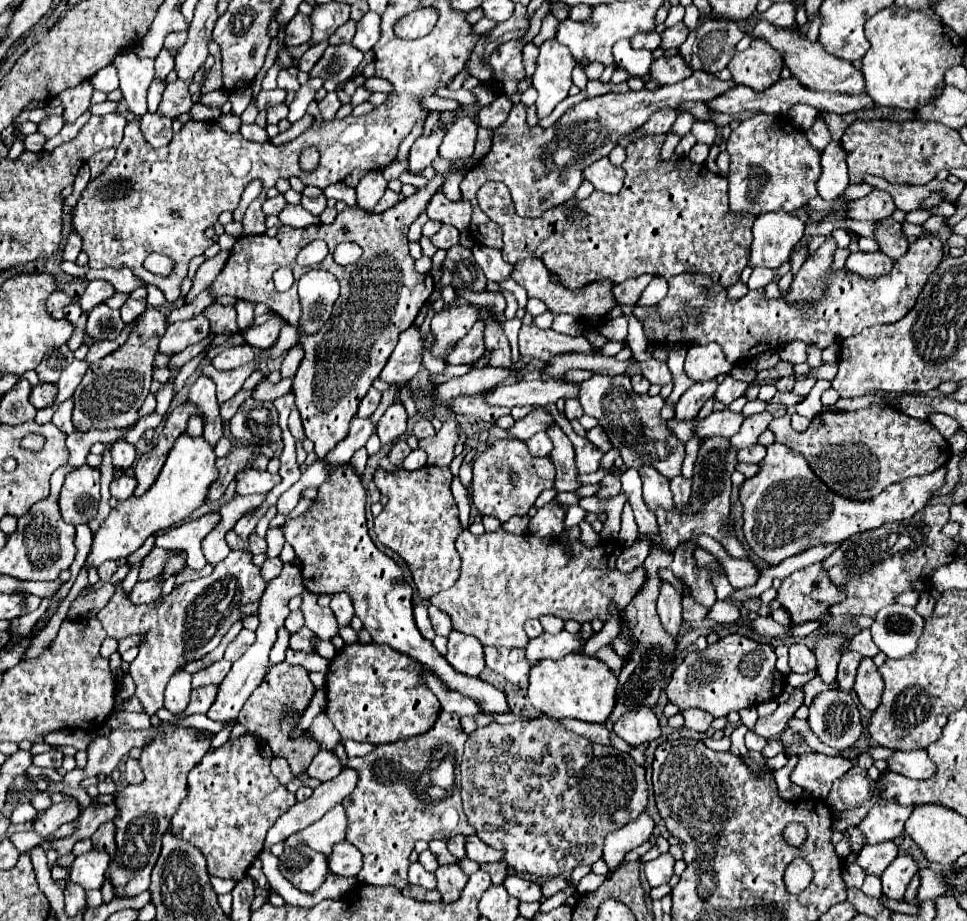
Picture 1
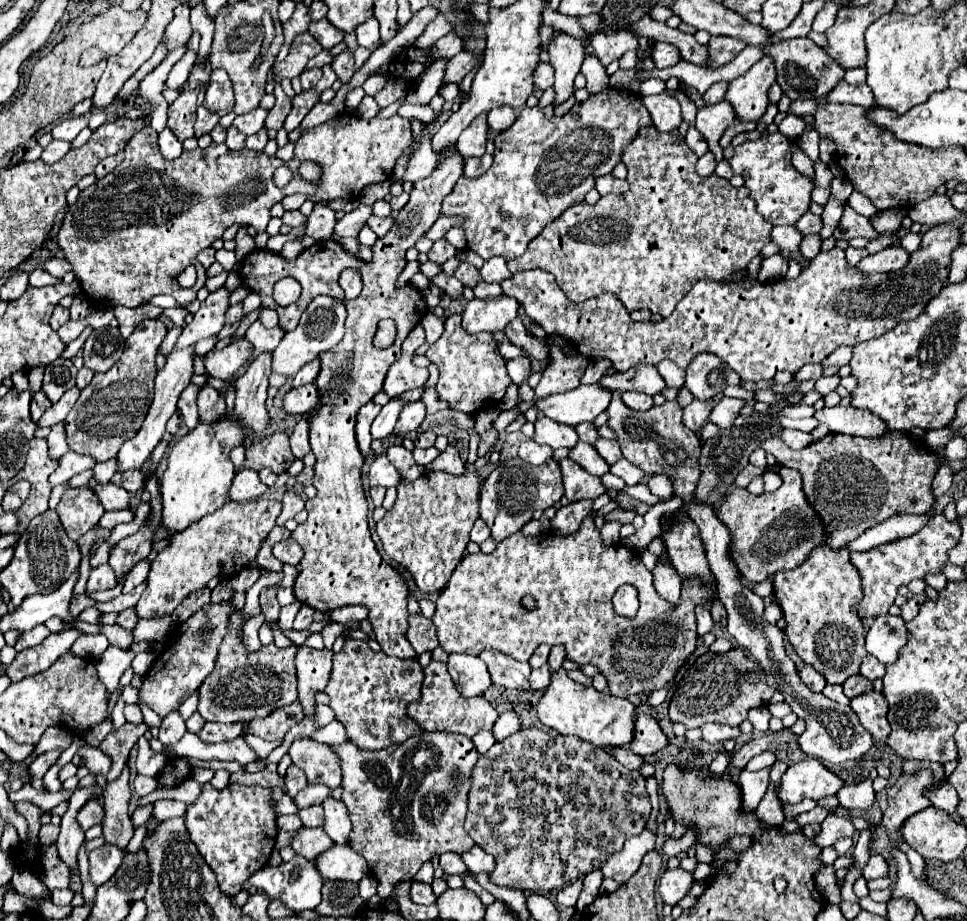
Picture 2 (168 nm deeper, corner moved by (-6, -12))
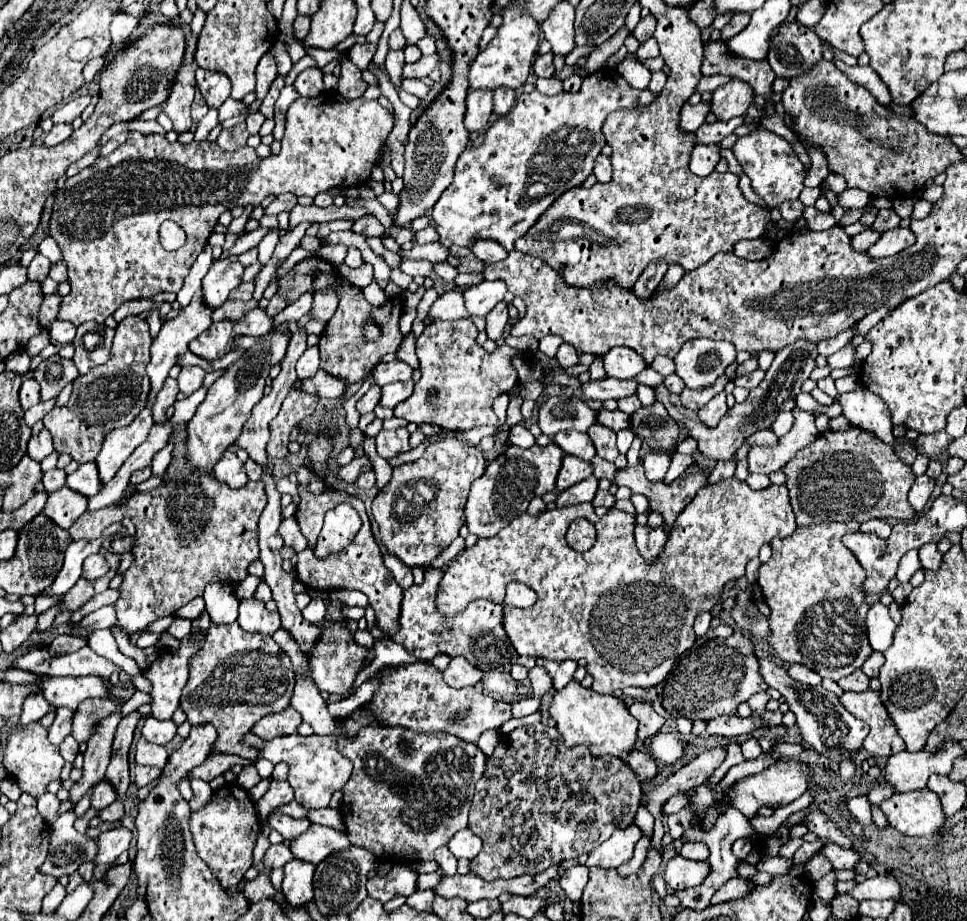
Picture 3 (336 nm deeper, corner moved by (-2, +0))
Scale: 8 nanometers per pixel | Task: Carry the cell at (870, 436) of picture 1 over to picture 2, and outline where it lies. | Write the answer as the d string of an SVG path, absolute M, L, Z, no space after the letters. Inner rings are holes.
M887 432L881 438L859 438L845 434L829 434L819 442L809 444L803 450L791 450L783 440L767 440L763 444L765 452L771 452L777 458L779 466L795 468L803 478L803 492L817 512L817 516L827 524L827 546L841 548L849 544L857 536L861 536L867 528L887 520L893 514L927 514L935 504L935 496L931 492L931 480L939 468L937 456L925 448L921 440L913 440L905 432Z

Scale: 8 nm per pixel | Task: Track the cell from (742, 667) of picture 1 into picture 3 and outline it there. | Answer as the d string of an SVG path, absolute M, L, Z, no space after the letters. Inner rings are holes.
M735 632L729 638L713 638L693 648L687 656L679 660L675 670L665 678L663 708L673 718L701 718L711 720L721 714L737 714L737 704L747 702L753 694L765 692L767 684L759 676L759 662L753 654L751 638Z

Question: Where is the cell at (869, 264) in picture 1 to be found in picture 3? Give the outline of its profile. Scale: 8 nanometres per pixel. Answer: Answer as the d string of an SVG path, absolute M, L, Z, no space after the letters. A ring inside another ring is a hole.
M895 228L895 230L887 230L885 234L881 234L881 238L867 250L867 254L871 258L885 258L885 256L893 256L905 248L909 248L915 242L915 236L909 228Z

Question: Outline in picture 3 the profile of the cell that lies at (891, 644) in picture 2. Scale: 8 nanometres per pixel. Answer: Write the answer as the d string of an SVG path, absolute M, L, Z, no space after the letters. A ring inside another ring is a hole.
M875 602L867 612L867 636L871 648L877 652L885 652L893 642L893 630L895 622L889 614L889 608L881 602Z

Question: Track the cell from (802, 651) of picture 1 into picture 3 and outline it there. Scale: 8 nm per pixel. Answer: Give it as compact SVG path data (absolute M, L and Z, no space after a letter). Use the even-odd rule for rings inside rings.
M791 664L791 666L789 666L789 676L791 676L793 680L803 682L803 684L809 684L809 686L817 686L817 684L821 684L821 680L823 680L817 672L809 670L809 668L803 666L803 664Z

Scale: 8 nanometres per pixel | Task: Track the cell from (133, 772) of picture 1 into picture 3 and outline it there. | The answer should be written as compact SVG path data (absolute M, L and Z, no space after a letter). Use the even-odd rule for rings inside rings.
M135 766L135 784L141 788L141 786L147 786L149 782L153 782L157 776L161 774L159 768L153 768L153 766Z

